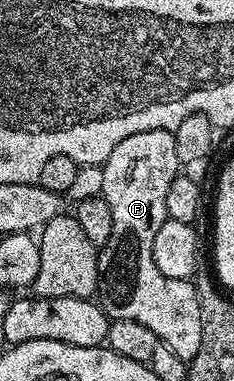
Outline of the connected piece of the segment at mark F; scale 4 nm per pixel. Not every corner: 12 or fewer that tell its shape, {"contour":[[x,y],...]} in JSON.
{"contour":[[168,129],[127,135],[100,166],[111,239],[96,300],[193,361],[201,312],[192,280],[155,267]]}

